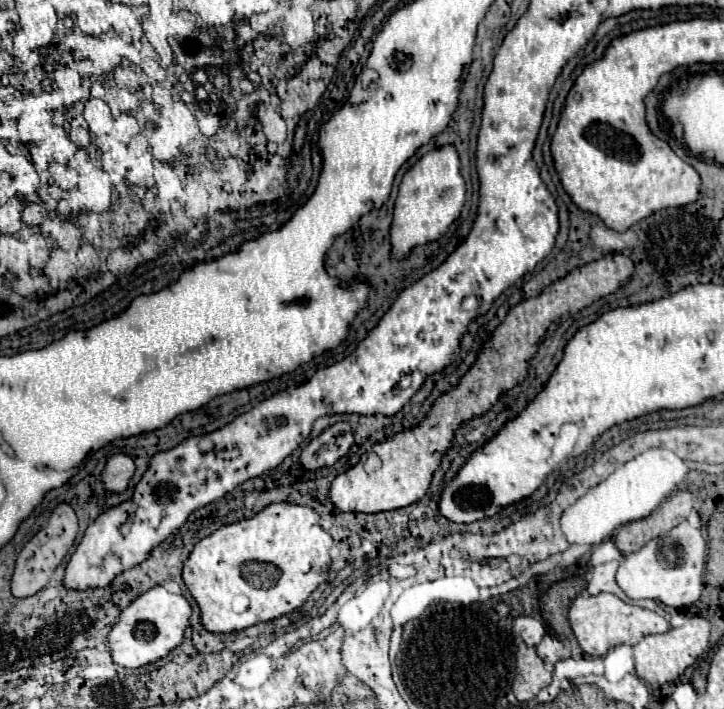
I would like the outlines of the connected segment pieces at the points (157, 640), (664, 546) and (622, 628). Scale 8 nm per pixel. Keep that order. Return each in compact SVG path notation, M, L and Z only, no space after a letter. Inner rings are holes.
M161 585L151 587L149 591L133 599L133 603L129 603L125 611L121 611L119 621L111 627L107 635L107 645L113 661L121 667L137 669L145 663L153 663L165 657L173 647L177 647L183 641L183 631L187 627L189 615L191 605L183 595L169 593Z
M685 521L661 539L649 541L637 553L625 555L617 569L617 585L629 599L655 599L669 607L689 607L701 597L703 591L705 551L707 541L703 533Z
M599 593L599 595L577 595L569 607L569 623L577 637L579 647L589 653L591 657L605 655L611 647L627 643L635 645L643 639L643 635L651 633L665 633L669 629L669 623L657 615L655 611L647 611L629 603L623 603L619 597L611 593Z

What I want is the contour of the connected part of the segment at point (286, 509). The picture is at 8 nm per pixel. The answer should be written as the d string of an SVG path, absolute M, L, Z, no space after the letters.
M271 503L269 507L265 507L265 509L263 509L261 513L257 513L255 517L251 517L251 519L241 519L241 521L235 521L235 523L229 523L229 525L221 525L221 527L219 527L217 531L213 531L209 537L201 539L201 541L193 547L189 559L187 559L185 565L183 565L183 581L185 581L189 593L193 595L193 599L197 601L197 605L199 605L199 609L201 609L201 623L203 623L203 627L205 627L207 631L211 631L211 633L241 631L241 629L247 629L247 627L251 627L251 625L255 625L255 623L271 621L271 619L275 619L275 617L281 617L281 615L287 615L287 613L299 609L299 607L307 601L307 597L327 579L329 565L331 565L331 555L329 555L331 545L333 545L333 539L331 539L331 535L319 525L319 515L317 515L313 509L303 507L303 505L293 505L293 503Z

